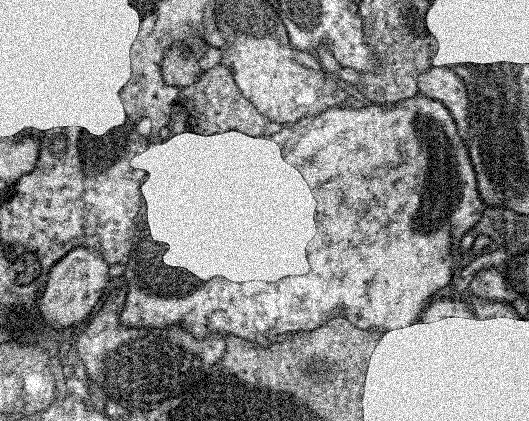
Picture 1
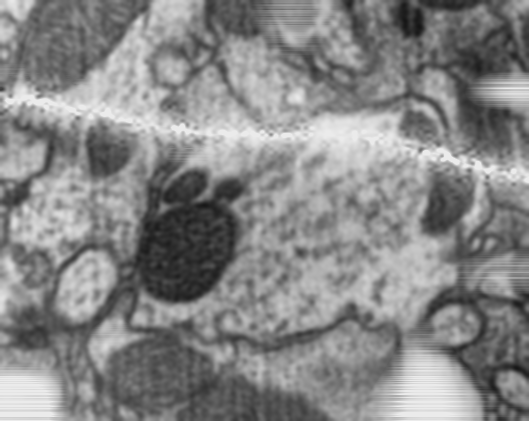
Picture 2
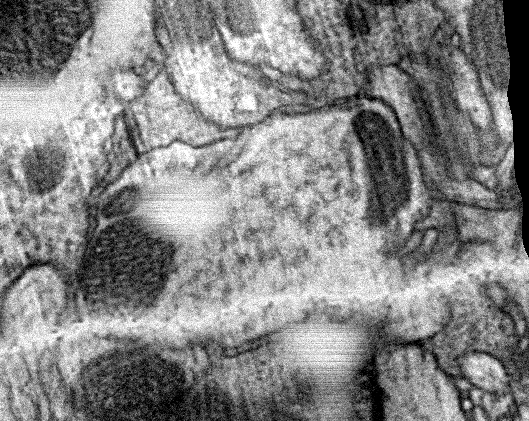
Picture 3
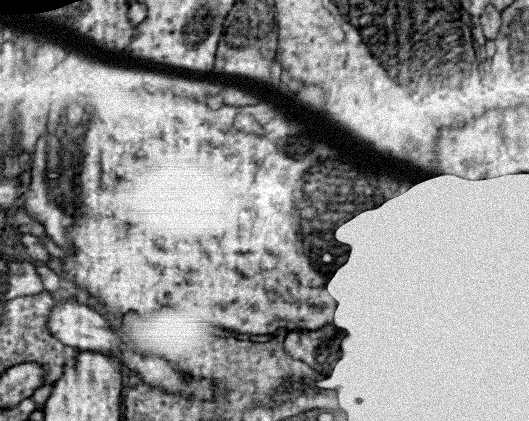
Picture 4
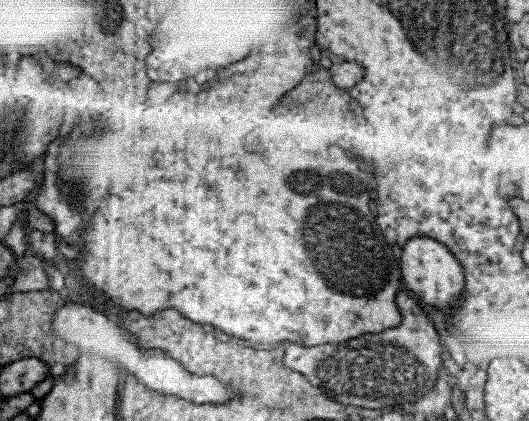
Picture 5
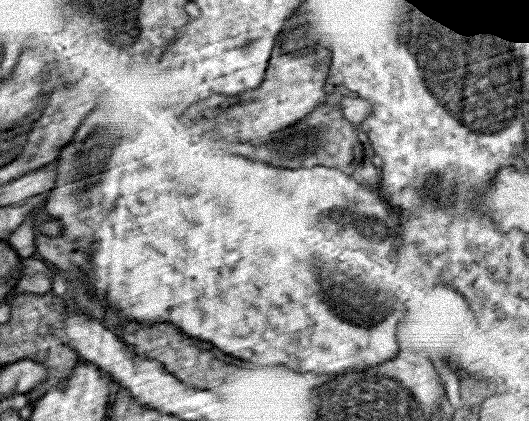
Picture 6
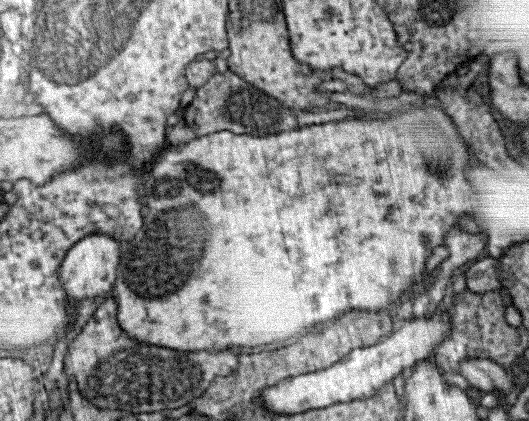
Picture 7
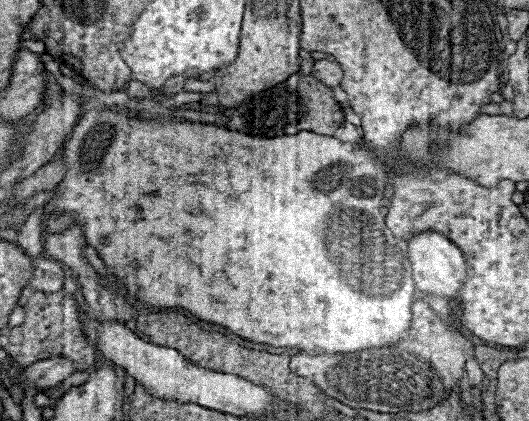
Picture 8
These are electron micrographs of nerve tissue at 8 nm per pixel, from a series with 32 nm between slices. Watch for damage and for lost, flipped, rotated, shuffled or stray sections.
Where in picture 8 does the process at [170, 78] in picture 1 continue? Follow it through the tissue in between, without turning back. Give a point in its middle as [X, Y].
[328, 73]

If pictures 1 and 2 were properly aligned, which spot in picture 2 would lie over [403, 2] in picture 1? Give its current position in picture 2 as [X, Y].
[394, 1]

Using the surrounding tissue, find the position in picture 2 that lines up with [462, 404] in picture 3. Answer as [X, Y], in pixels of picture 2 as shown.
[487, 415]

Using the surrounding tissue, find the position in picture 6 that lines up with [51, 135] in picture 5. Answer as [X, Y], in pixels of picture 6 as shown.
[64, 141]

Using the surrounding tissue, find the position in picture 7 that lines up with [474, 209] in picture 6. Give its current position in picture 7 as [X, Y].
[70, 161]

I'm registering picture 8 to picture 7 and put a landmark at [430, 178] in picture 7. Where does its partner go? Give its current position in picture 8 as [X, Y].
[98, 178]

